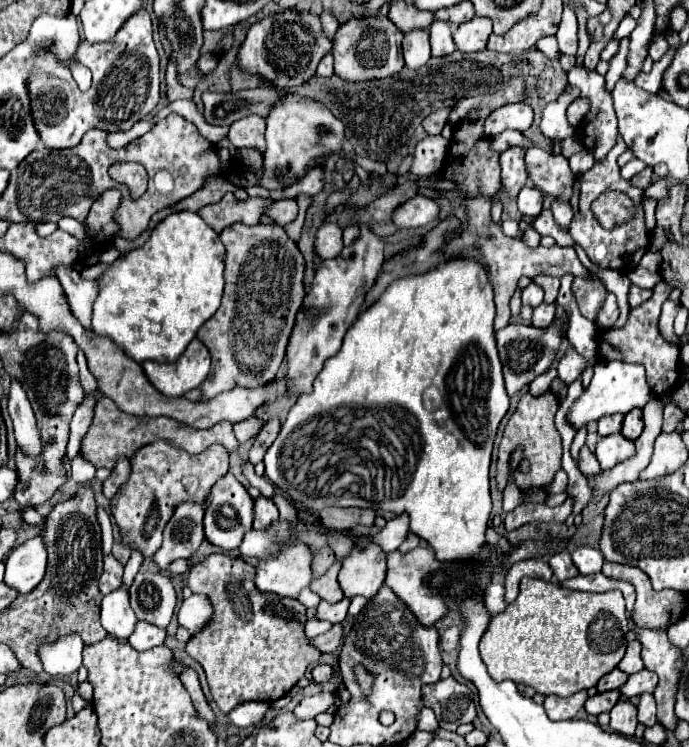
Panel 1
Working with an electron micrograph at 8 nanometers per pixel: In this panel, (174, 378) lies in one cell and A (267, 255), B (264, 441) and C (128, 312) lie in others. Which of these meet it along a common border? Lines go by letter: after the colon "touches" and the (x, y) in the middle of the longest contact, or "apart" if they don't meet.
A: touches (210, 359)
B: apart
C: touches (169, 362)

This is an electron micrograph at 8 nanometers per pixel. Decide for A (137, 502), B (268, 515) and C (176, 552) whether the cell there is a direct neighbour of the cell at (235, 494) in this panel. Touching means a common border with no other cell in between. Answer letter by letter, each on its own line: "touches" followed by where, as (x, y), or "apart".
A: touches (213, 485)
B: touches (253, 513)
C: touches (202, 521)

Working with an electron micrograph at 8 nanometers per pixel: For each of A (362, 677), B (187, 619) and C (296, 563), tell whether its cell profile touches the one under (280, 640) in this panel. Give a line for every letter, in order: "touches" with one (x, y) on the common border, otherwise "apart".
A: apart
B: touches (211, 608)
C: touches (267, 591)

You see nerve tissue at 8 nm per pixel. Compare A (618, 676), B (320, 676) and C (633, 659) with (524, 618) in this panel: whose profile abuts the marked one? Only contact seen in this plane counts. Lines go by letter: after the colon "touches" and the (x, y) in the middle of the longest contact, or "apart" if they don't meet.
A: touches (605, 674)
B: apart
C: touches (624, 654)

